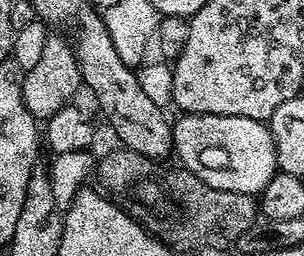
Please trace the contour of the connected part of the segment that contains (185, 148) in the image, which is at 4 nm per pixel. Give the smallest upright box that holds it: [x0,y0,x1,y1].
[172,113,279,195]

